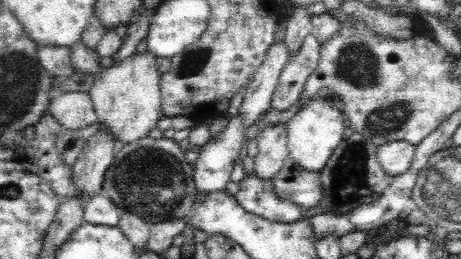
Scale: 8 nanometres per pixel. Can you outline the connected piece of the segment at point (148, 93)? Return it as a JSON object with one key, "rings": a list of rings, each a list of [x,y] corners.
{"rings":[[[148,49],[132,54],[129,59],[104,69],[89,91],[98,123],[107,126],[117,137],[116,150],[131,141],[149,136],[149,131],[156,128],[157,121],[162,116],[159,93],[162,74],[158,71],[158,57]]]}

